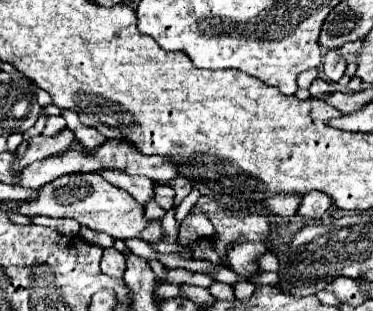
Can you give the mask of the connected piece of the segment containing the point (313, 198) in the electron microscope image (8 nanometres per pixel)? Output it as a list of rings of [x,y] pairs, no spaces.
[[[313,191],[305,197],[301,197],[301,205],[297,209],[297,215],[307,217],[307,219],[319,219],[329,209],[329,205],[331,205],[331,201],[329,201],[329,197],[325,197],[325,193]]]

